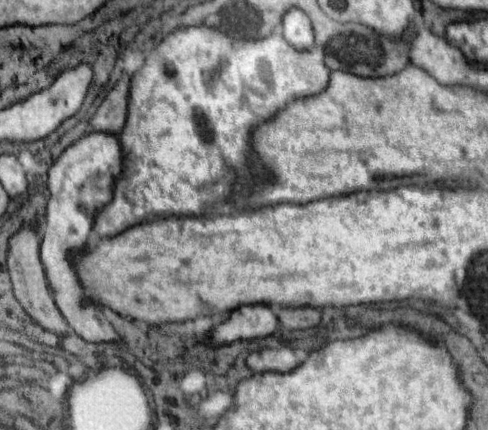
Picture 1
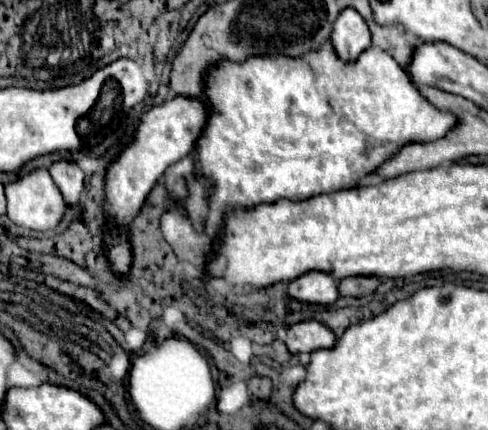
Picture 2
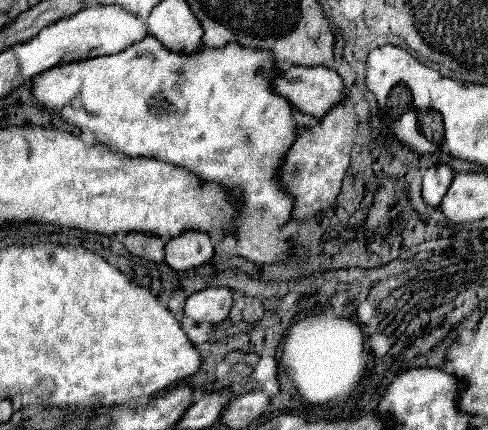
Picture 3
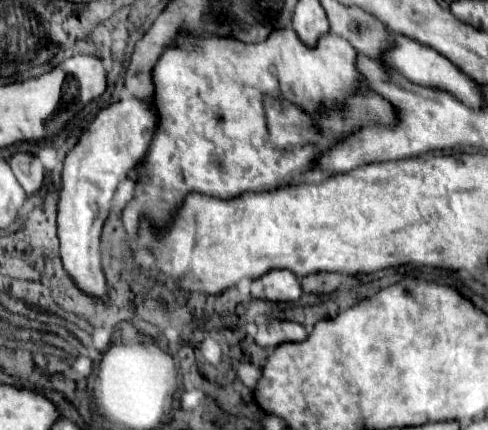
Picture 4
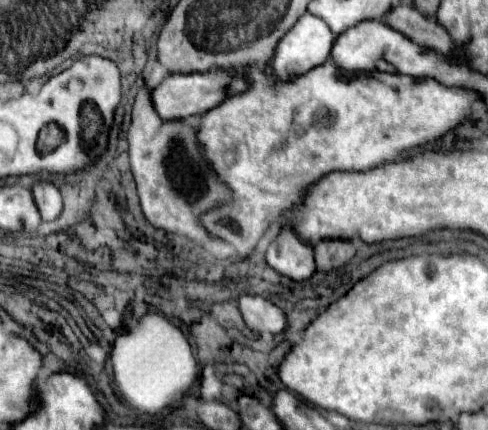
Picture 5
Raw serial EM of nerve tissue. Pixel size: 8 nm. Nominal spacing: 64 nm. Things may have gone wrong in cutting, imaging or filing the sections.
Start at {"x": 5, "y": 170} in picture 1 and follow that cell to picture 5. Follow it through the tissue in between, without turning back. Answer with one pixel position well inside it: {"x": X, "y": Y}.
{"x": 47, "y": 197}

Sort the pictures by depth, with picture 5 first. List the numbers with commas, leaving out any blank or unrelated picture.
5, 3, 2, 4, 1

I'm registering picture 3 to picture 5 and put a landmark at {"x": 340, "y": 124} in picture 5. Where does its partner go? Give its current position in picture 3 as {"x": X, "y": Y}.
{"x": 141, "y": 107}

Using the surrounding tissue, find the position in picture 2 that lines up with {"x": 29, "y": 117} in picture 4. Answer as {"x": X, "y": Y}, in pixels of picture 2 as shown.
{"x": 66, "y": 120}

